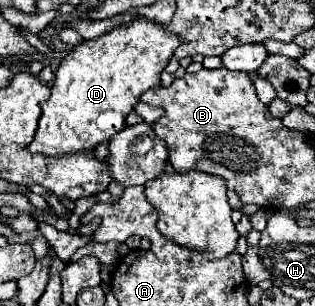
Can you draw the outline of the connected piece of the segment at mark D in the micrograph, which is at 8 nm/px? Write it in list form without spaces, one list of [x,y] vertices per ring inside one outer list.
[[[136,17],[128,23],[122,23],[102,33],[96,39],[88,39],[76,45],[62,59],[60,67],[54,73],[54,81],[50,85],[52,95],[46,103],[42,103],[42,117],[38,123],[38,131],[28,149],[48,157],[60,157],[76,151],[92,151],[102,141],[110,141],[118,131],[126,127],[124,117],[140,101],[140,95],[150,87],[160,85],[160,73],[166,69],[178,45],[180,45],[180,37],[176,33],[168,33],[160,23],[150,21],[146,17]]]

